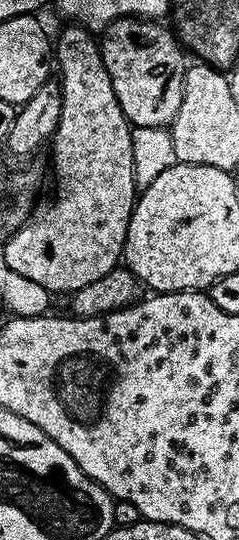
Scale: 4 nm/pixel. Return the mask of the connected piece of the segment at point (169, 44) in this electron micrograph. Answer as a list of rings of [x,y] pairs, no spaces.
[[[119,17],[113,24],[107,26],[105,30],[107,38],[102,38],[101,41],[103,62],[105,71],[109,71],[109,79],[113,83],[113,95],[117,95],[117,103],[121,103],[125,119],[134,128],[167,129],[177,119],[177,111],[181,111],[183,76],[189,68],[189,54],[174,32],[164,25],[155,19]]]

